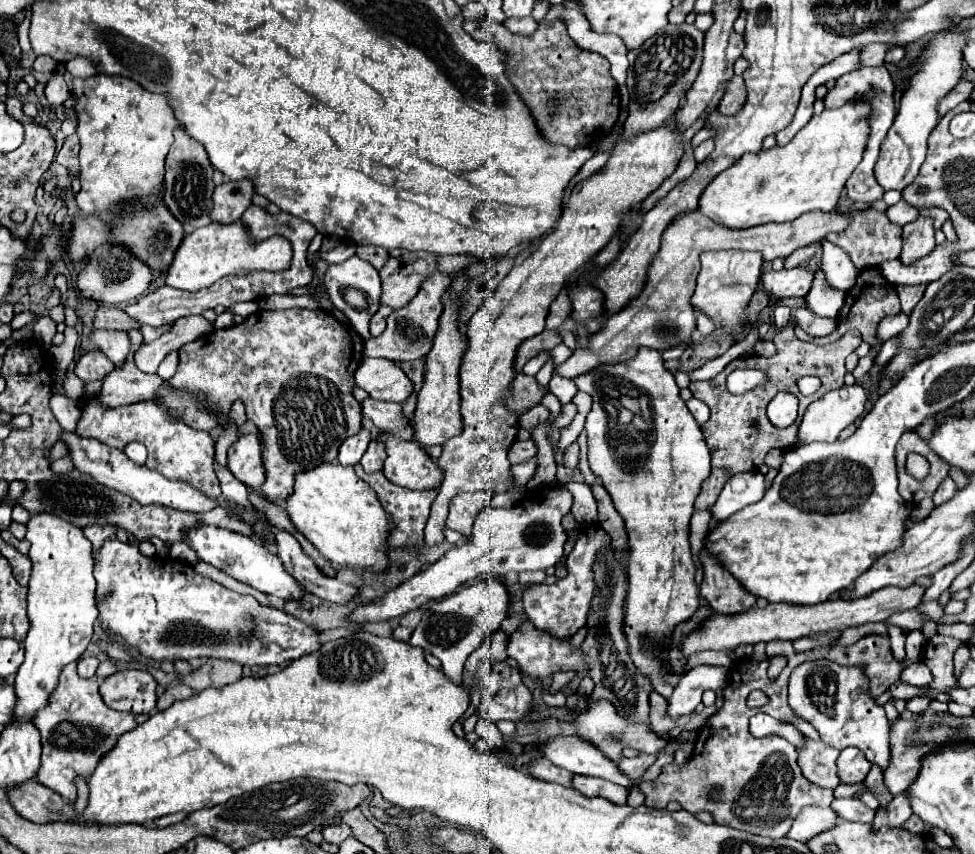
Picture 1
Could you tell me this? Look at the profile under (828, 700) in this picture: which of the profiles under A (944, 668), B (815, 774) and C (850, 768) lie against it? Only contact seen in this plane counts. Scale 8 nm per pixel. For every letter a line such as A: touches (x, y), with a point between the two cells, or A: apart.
A: apart
B: touches (830, 744)
C: touches (860, 750)

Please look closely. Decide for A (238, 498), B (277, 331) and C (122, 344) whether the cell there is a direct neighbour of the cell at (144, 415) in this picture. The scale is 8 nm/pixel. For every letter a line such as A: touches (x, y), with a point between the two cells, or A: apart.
A: touches (217, 478)
B: touches (179, 416)
C: apart

